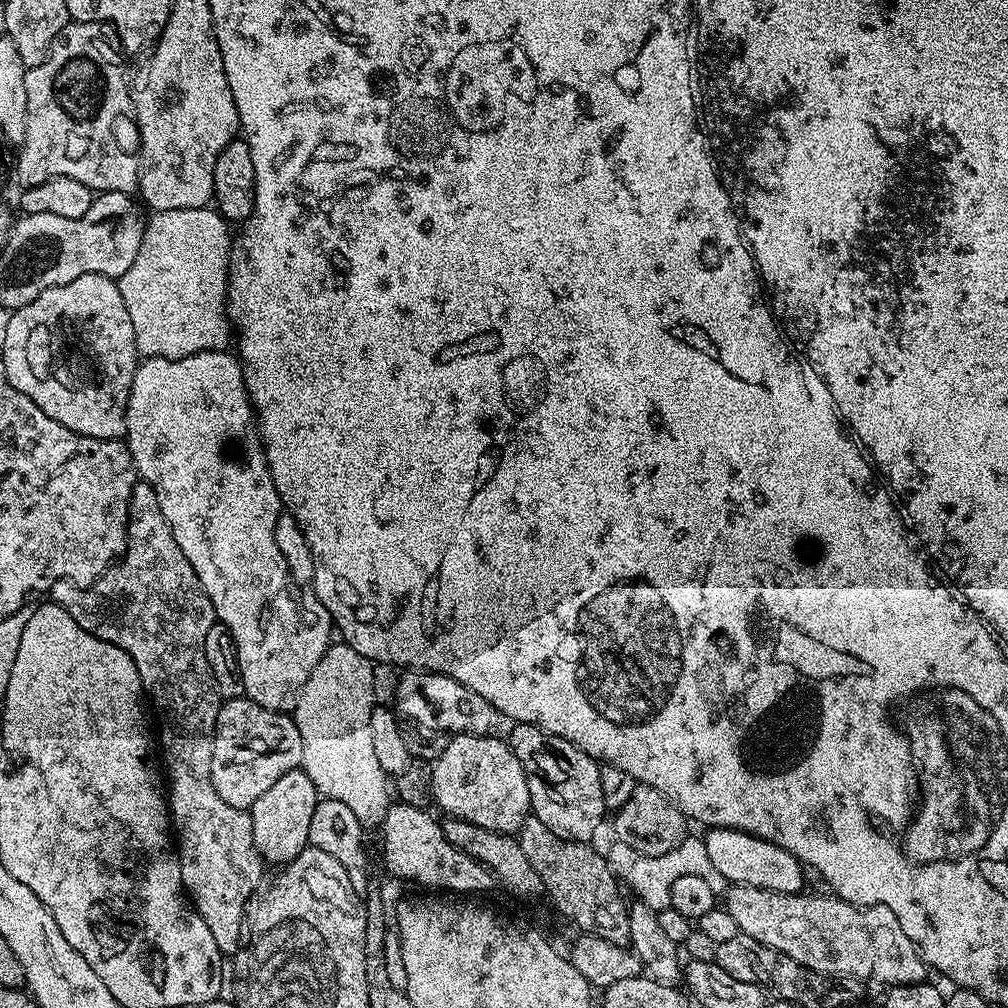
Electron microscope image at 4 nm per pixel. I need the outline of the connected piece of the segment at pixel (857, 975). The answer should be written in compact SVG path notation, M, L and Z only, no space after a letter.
M745 884L735 885L727 890L727 910L743 935L786 954L786 958L794 958L794 962L810 970L833 978L849 976L861 982L868 982L873 976L883 986L922 984L929 979L930 969L920 956L920 951L914 946L914 942L910 942L910 938L906 938L906 930L902 930L898 918L894 918L892 911L884 904L847 904L835 894L808 896L809 894L798 892L775 892L769 888L755 888Z

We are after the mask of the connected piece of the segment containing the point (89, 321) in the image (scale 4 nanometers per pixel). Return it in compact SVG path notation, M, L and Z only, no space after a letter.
M82 274L74 282L42 290L34 302L15 309L2 346L6 378L22 390L42 414L70 430L99 440L119 440L126 430L126 406L138 363L133 323L119 293L117 281L102 274Z

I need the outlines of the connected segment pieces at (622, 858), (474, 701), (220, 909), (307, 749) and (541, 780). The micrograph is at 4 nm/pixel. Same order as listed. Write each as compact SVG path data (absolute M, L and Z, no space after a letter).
M686 838L676 847L671 856L647 856L641 852L630 850L630 846L619 842L613 843L612 849L607 849L606 859L616 874L617 881L626 883L632 887L635 899L645 904L651 912L660 912L663 908L669 907L672 902L672 887L678 878L683 876L697 876L706 878L713 886L720 886L725 883L722 874L714 870L714 862L710 862L710 854L706 854L706 846L703 839Z
M408 670L401 676L404 677L396 684L396 704L394 703L394 708L405 721L430 732L474 734L475 736L497 735L498 729L496 727L502 724L502 717L494 706L490 706L490 702L486 702L486 698L482 698L482 694L474 694L474 690L462 686L462 682L454 682L454 678L443 676L437 672Z
M137 482L130 494L128 544L124 547L123 556L87 586L77 586L71 580L54 582L50 600L62 606L62 610L66 610L66 614L70 614L70 618L82 626L82 630L126 650L134 666L138 666L147 699L160 715L158 736L164 739L162 768L166 773L166 799L174 840L178 845L184 891L202 922L210 926L210 934L214 942L218 942L218 950L222 954L241 951L240 923L246 920L244 907L247 904L249 907L254 893L261 887L266 876L266 864L254 846L251 811L222 802L222 798L218 798L218 790L214 790L212 739L216 737L216 719L222 697L206 662L206 634L210 634L210 626L217 623L216 611L212 608L210 598L206 598L206 590L202 590L198 574L194 574L194 566L186 562L182 546L174 542L174 534L162 514L162 506L158 506L158 494L154 494L151 484Z
M333 642L328 645L326 654L314 666L310 678L306 678L306 686L302 686L302 694L294 709L294 719L302 734L304 747L304 772L314 782L317 793L328 800L346 802L350 810L354 810L354 818L365 826L383 825L384 815L390 807L390 776L378 766L377 755L374 754L374 743L371 738L371 712L376 699L376 672L373 661L358 654L349 644Z
M513 723L511 728L512 733L507 733L506 739L518 762L522 762L526 786L530 786L531 815L554 830L558 838L591 841L606 815L600 764L570 742L551 736L533 724Z

